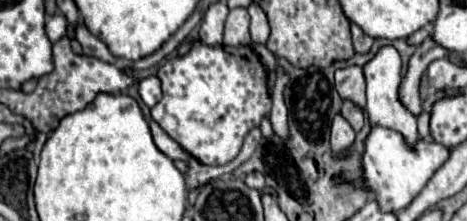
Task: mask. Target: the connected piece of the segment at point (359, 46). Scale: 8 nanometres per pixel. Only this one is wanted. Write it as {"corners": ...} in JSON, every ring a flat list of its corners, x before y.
{"corners":[[351,22,351,36,353,36,353,48,355,48,355,52,365,54,365,52,371,48,371,44,373,44,373,38,367,36,367,34,365,34,357,24,353,24,353,22]]}

